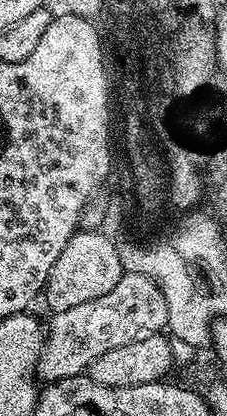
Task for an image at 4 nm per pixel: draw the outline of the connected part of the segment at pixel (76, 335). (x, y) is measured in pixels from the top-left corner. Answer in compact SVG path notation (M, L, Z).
M132 272L124 274L118 285L114 285L114 289L103 297L74 305L74 309L57 311L51 318L46 323L44 348L35 370L45 384L85 374L89 365L98 361L102 353L130 345L130 341L138 341L142 337L161 334L168 326L166 298L162 289L150 277Z

